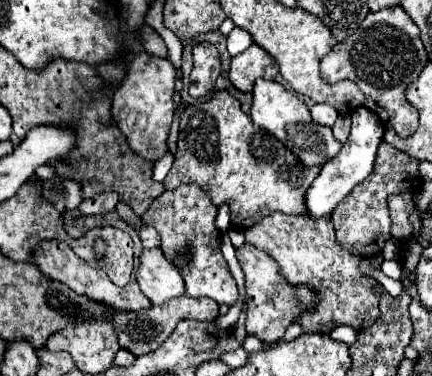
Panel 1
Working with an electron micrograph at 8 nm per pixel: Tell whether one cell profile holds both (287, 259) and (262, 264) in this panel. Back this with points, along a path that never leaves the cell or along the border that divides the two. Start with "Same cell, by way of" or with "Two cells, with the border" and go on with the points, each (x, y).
Two cells, with the border (255, 246), (255, 248), (266, 252), (269, 256), (272, 256), (272, 259), (276, 260), (276, 263), (279, 264), (279, 270), (287, 279)

